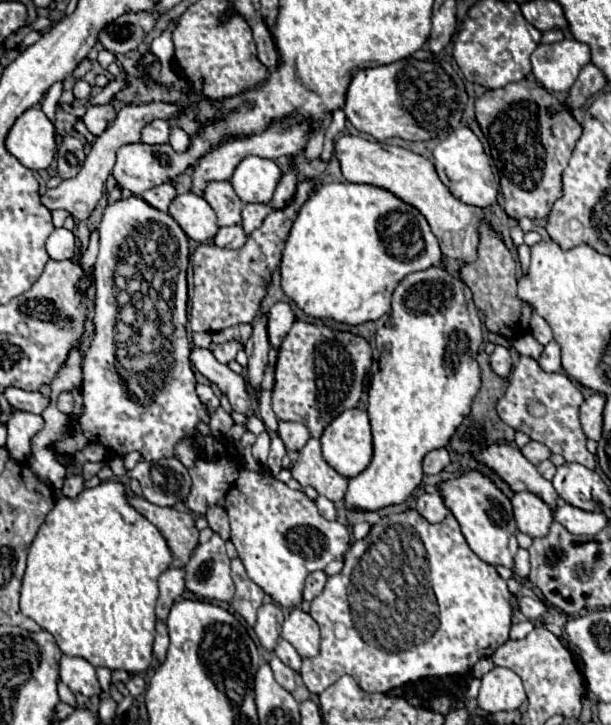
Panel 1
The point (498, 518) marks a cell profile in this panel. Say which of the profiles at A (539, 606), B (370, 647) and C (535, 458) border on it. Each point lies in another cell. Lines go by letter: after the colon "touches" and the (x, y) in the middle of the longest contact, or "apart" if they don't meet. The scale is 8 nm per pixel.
A: apart
B: touches (467, 541)
C: apart

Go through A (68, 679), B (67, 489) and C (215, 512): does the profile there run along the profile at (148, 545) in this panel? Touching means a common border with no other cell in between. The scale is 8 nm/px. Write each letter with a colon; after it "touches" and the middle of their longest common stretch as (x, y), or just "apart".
A: touches (82, 657)
B: touches (72, 497)
C: apart

